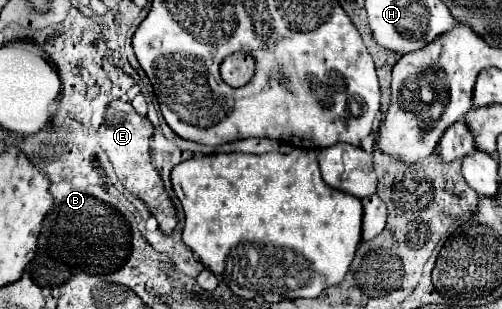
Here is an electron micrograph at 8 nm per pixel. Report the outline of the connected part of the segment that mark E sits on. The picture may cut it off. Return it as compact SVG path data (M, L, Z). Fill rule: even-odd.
M114 100L106 108L106 118L104 124L100 126L100 136L102 136L102 150L108 154L118 180L138 198L142 198L150 210L150 214L158 220L158 226L164 234L172 234L176 228L176 208L170 200L170 196L164 190L160 174L156 174L156 168L150 164L150 134L152 134L152 124L144 116L140 116L136 110L132 110L132 104L126 100Z

